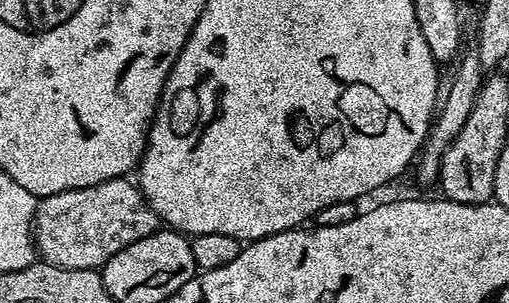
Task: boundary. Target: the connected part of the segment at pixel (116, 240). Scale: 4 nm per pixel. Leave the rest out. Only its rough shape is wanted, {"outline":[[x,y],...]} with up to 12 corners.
{"outline":[[124,176],[38,199],[44,262],[99,270],[155,233]]}

